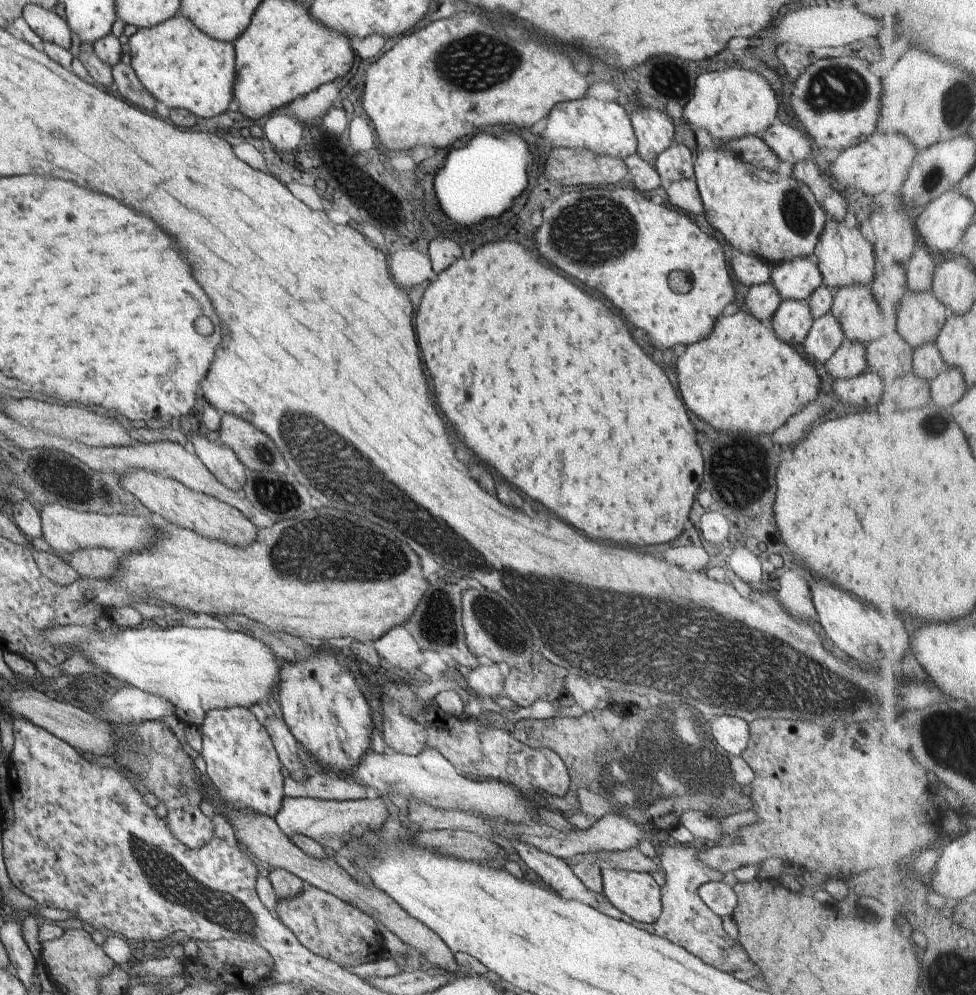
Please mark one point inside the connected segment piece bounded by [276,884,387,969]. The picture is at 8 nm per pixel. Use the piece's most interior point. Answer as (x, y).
(328, 927)

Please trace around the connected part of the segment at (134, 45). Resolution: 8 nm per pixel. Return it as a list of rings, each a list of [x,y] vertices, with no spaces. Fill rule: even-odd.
[[[181,13],[164,20],[154,26],[140,28],[136,34],[129,38],[127,52],[132,59],[131,66],[144,84],[144,88],[158,100],[160,109],[167,113],[173,109],[183,109],[192,112],[196,117],[213,118],[228,112],[230,103],[234,100],[234,80],[236,80],[236,66],[234,44],[210,38],[202,30],[198,30],[186,16]]]

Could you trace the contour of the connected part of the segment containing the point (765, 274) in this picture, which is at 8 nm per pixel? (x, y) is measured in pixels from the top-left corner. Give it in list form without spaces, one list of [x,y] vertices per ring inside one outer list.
[[[738,251],[733,260],[730,260],[730,266],[734,272],[734,278],[748,287],[754,284],[765,284],[771,280],[773,265],[760,256]]]

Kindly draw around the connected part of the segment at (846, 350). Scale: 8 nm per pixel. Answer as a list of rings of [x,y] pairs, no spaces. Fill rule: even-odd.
[[[844,338],[842,346],[826,360],[827,374],[836,380],[854,378],[868,368],[866,361],[866,345],[856,340]]]

